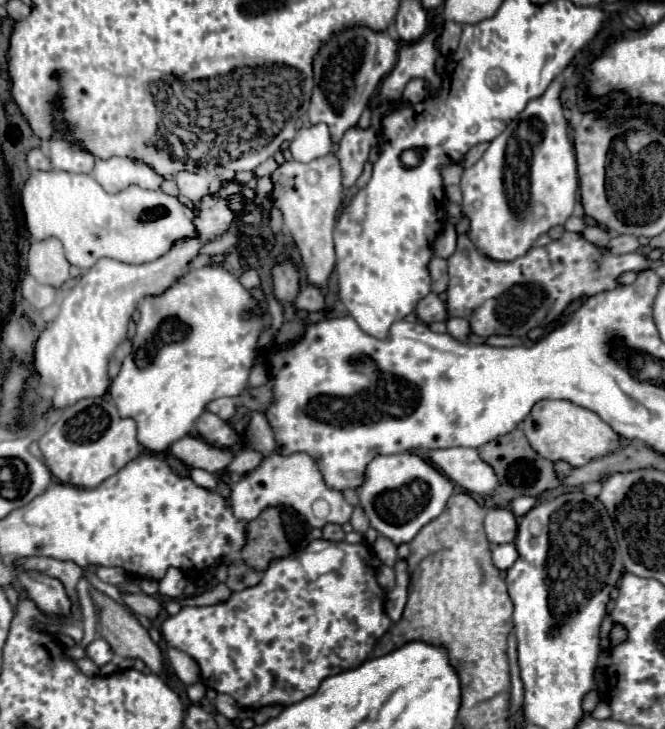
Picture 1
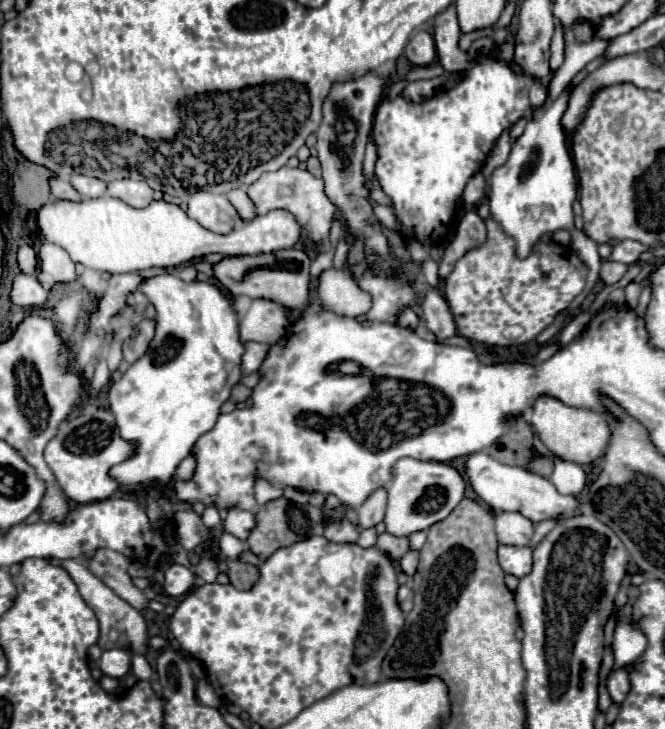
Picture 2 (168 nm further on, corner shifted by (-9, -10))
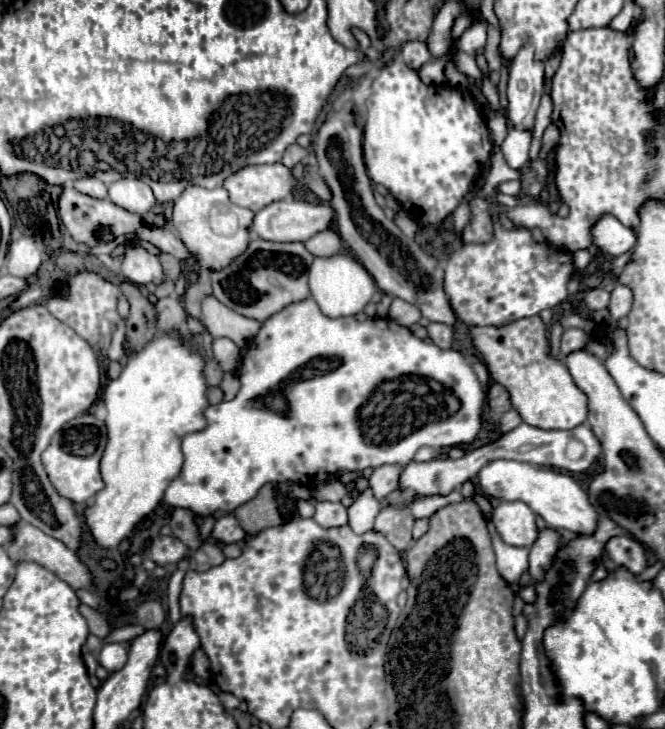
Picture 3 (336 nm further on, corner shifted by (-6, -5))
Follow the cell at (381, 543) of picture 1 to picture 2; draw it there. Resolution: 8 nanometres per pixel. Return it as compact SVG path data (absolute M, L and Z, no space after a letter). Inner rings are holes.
M382 533L378 537L376 547L380 547L380 551L384 551L392 561L400 561L408 553L408 539L406 537L394 537L394 535Z

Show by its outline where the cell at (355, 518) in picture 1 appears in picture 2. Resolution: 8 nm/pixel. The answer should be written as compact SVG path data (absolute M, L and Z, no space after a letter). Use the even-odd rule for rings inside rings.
M378 489L358 509L360 527L362 529L376 527L384 519L384 509L386 509L386 491L384 489Z

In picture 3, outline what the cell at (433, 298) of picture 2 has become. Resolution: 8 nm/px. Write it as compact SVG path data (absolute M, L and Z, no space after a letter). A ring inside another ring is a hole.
M429 324L427 326L427 332L429 332L429 338L435 346L441 346L443 350L445 348L451 348L453 344L453 328L451 326L445 326L445 324Z

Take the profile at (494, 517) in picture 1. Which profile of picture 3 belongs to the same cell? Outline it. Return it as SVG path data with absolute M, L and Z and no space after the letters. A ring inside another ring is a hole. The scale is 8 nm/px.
M499 502L493 510L493 524L511 546L529 548L537 540L535 514L525 502Z

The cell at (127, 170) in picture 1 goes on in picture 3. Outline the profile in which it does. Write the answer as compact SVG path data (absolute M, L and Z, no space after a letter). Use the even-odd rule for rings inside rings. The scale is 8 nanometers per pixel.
M123 178L113 182L109 186L109 198L117 206L141 216L149 214L157 206L153 190L143 180L137 178Z

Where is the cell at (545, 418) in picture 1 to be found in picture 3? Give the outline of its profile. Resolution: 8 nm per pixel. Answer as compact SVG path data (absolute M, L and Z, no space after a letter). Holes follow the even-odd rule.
M521 318L517 322L511 322L509 326L471 326L471 338L473 346L481 358L481 362L487 366L491 380L499 382L501 386L507 388L511 396L513 408L519 412L523 422L545 428L545 430L569 430L587 420L587 398L585 394L575 386L567 366L549 354L549 340L547 340L547 326L537 318Z

